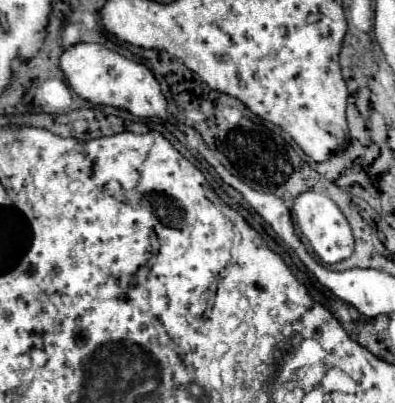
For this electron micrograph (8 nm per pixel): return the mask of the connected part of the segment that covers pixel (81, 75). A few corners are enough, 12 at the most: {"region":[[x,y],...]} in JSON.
{"region":[[98,43],[72,45],[60,69],[90,103],[166,117],[152,71]]}

